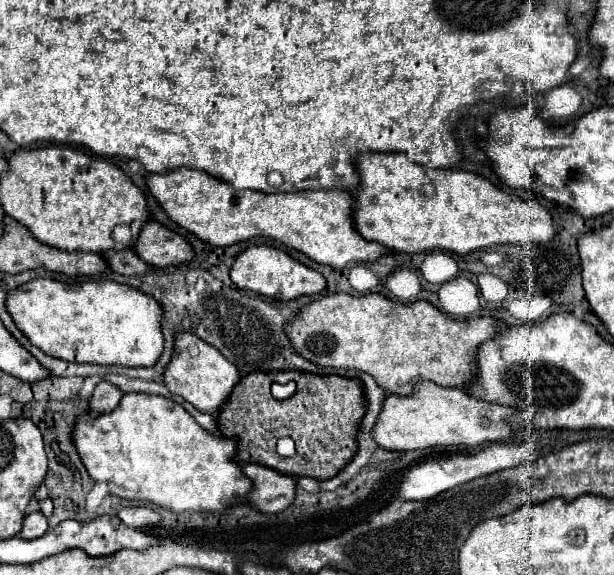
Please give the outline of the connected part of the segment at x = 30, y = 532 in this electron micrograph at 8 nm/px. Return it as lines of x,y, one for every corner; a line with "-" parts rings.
32,512
28,514
24,520
22,520
22,530
20,530
20,536
26,538
26,540
32,540
32,538
38,538
46,532
48,528
48,520
44,518
42,512

